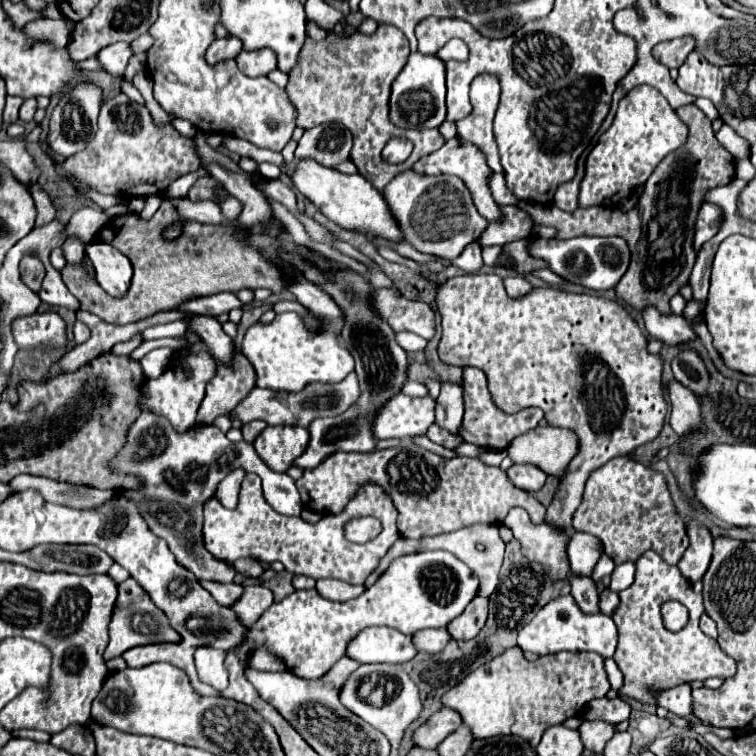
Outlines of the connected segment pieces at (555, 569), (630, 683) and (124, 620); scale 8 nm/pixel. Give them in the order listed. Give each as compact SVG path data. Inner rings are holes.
M512 508L502 522L514 532L514 538L522 544L522 554L528 560L544 564L552 578L568 578L570 564L566 560L566 544L570 534L548 524L532 524L530 516L522 508Z
M648 550L638 558L634 584L622 590L618 596L620 604L612 614L612 620L618 626L618 648L614 652L614 660L624 674L624 684L618 690L618 696L636 698L642 704L656 706L656 696L662 690L712 676L730 678L736 674L737 663L734 659L718 646L716 640L708 638L698 628L698 620L704 614L702 594L696 594L680 570L666 564L654 550ZM654 598L672 598L682 602L690 612L688 624L680 632L664 630L662 614L660 608L654 606Z
M130 578L130 580L120 584L114 616L112 616L112 622L110 622L110 644L104 652L104 658L122 656L126 650L130 650L132 646L140 646L140 644L180 642L180 640L182 640L180 634L170 626L170 620L166 618L166 614L158 606L154 606L148 592L142 590L142 586L136 580Z

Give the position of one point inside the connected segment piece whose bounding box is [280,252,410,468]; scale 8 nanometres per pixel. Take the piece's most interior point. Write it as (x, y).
(382, 366)

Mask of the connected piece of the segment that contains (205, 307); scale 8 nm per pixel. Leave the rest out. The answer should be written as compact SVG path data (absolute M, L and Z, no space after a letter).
M220 292L214 296L204 296L204 298L194 298L186 304L180 306L180 310L188 310L194 314L210 314L210 316L220 316L224 312L230 312L234 308L242 308L244 304L236 298L232 292Z

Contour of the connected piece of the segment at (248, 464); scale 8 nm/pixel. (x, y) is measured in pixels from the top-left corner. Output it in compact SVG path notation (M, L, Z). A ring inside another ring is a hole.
M142 412L142 416L130 426L128 442L122 452L110 462L112 468L136 474L144 480L142 490L126 490L124 494L134 498L138 504L144 520L148 522L150 530L164 538L168 542L168 548L176 556L176 560L194 572L198 580L212 580L212 582L200 582L218 604L230 606L242 596L232 610L242 618L242 624L252 626L272 604L272 592L264 586L238 586L234 584L234 566L228 562L222 562L214 558L204 548L202 538L202 524L204 524L204 502L216 494L216 486L236 468L244 468L244 472L254 472L262 478L262 490L266 502L278 512L286 516L300 516L302 504L300 494L294 484L294 480L288 474L272 472L254 452L252 444L240 440L230 442L224 432L216 426L196 424L188 432L180 434L176 432L170 422L154 412ZM222 582L222 584L218 584ZM232 582L232 584L228 584ZM244 590L244 594L242 594Z

